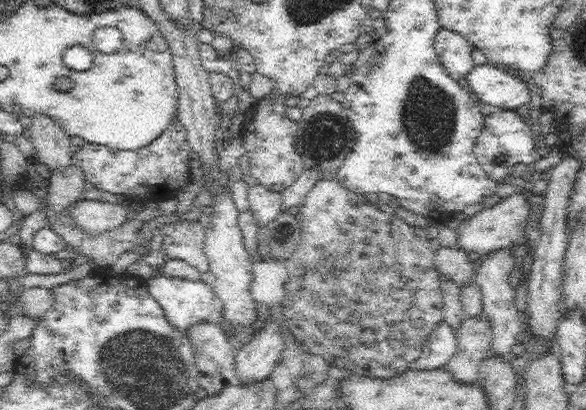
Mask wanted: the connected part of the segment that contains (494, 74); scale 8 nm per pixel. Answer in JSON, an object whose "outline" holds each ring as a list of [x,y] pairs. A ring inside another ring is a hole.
{"outline":[[[493,62],[474,64],[464,78],[481,102],[519,108],[530,100],[528,84]]]}

